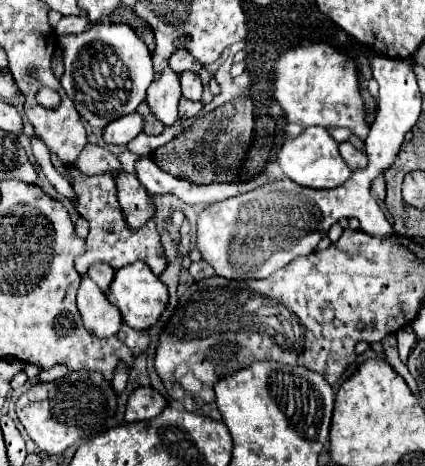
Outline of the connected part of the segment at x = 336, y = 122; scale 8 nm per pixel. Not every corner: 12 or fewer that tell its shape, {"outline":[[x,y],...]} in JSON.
{"outline":[[326,43],[280,55],[290,123],[368,135],[358,69]]}

